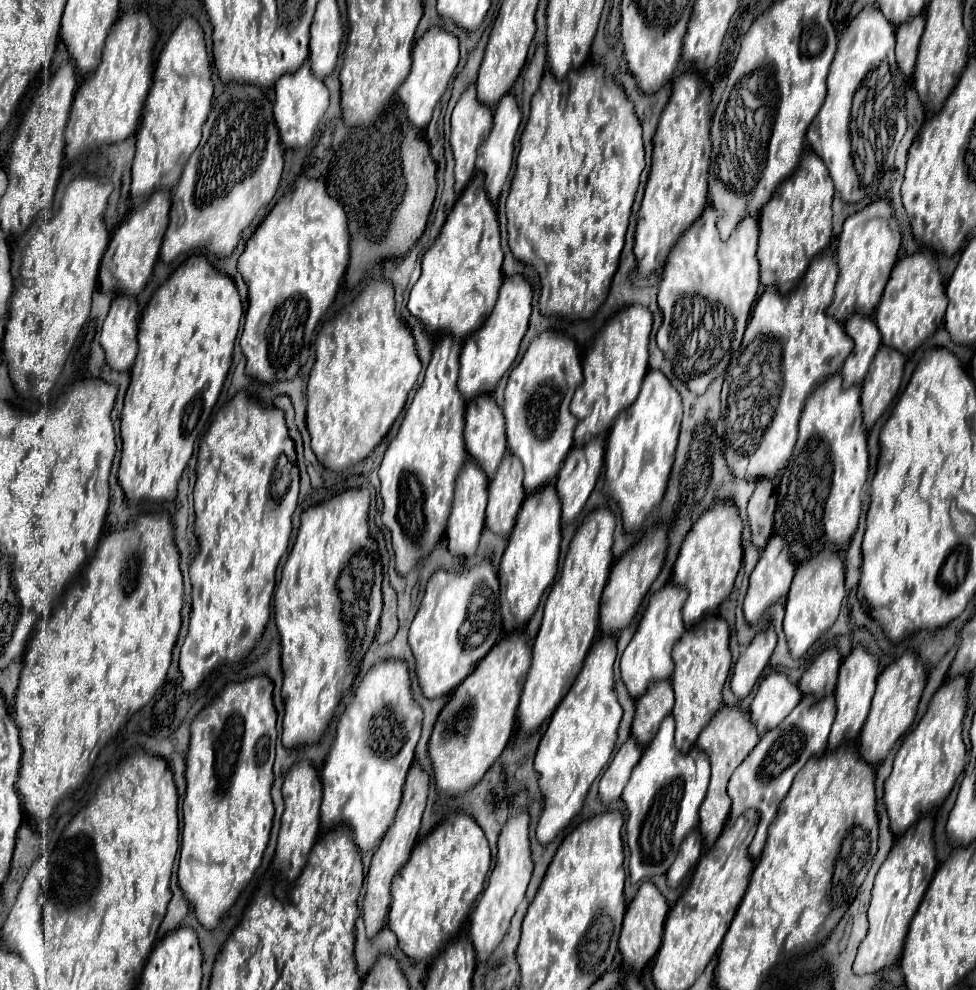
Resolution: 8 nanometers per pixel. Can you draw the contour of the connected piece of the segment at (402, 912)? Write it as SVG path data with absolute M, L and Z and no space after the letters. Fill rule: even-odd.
M456 814L446 822L438 824L430 836L426 836L414 848L410 860L400 870L398 878L392 882L392 904L388 912L388 926L398 938L398 948L418 964L430 964L432 958L446 948L446 944L456 936L462 922L468 918L476 896L484 890L484 880L490 870L490 846L484 830L468 814Z

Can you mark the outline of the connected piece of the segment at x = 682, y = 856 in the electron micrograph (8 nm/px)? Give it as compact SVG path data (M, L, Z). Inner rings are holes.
M692 830L684 838L684 842L680 846L680 852L678 852L678 856L674 860L674 864L670 866L670 870L666 874L670 888L678 888L682 884L682 880L694 870L700 854L702 854L702 842L704 840L702 840L700 830Z

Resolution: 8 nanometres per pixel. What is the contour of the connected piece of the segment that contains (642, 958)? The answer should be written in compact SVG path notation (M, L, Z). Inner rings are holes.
M644 882L640 886L636 898L632 900L632 904L626 910L622 932L620 932L620 940L618 940L618 948L620 948L620 954L622 954L624 966L628 966L628 968L632 968L636 972L644 970L644 966L652 960L652 956L660 948L666 914L668 914L666 898L660 894L660 890L652 882Z

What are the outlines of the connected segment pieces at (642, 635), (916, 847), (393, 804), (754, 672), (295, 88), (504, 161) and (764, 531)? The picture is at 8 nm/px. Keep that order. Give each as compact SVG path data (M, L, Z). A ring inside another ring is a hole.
M666 584L666 588L658 590L652 598L648 608L644 610L644 616L638 624L638 630L630 644L626 646L622 660L620 660L620 672L622 682L630 694L632 700L642 696L646 688L658 680L668 680L674 672L672 662L672 648L684 634L684 622L682 622L682 606L686 602L686 590L678 588L674 584Z
M926 816L920 822L916 822L904 836L896 840L886 862L880 866L874 888L872 888L872 902L868 908L870 928L858 948L858 956L854 962L856 974L878 972L886 966L894 966L900 960L910 920L914 912L918 910L920 900L936 870L932 828L934 828L932 816Z
M386 660L372 666L372 670L362 678L362 682L354 684L354 692L356 692L356 698L354 702L348 704L348 708L344 710L338 722L336 742L332 744L324 770L322 770L324 798L322 798L320 816L322 816L322 828L326 830L338 824L350 826L360 852L368 852L368 850L378 848L378 844L382 842L384 834L388 832L398 812L404 780L414 762L414 748L422 732L422 708L412 700L408 668L404 662L398 662L398 660Z
M766 628L762 630L752 642L750 646L744 650L744 654L738 658L736 666L734 666L734 674L732 674L732 692L738 696L738 698L746 698L754 684L758 682L762 670L766 668L770 656L772 656L772 650L776 646L776 632L774 628Z
M306 60L302 68L294 74L286 74L276 82L276 104L274 120L278 124L280 140L286 148L304 148L316 134L318 124L328 108L328 88L310 72L310 62Z
M506 94L496 110L494 110L494 128L488 136L488 140L478 148L478 160L476 160L476 170L480 170L484 174L484 186L486 186L486 192L488 192L488 198L496 204L498 202L498 196L500 196L500 190L510 174L510 168L512 168L512 162L514 162L514 138L516 138L516 132L518 132L518 126L520 126L520 120L522 120L522 114L520 114L520 108L514 100L512 94Z
M776 478L758 480L756 490L748 502L748 522L752 530L752 544L758 550L764 550L772 536L774 526L774 508L776 508Z

